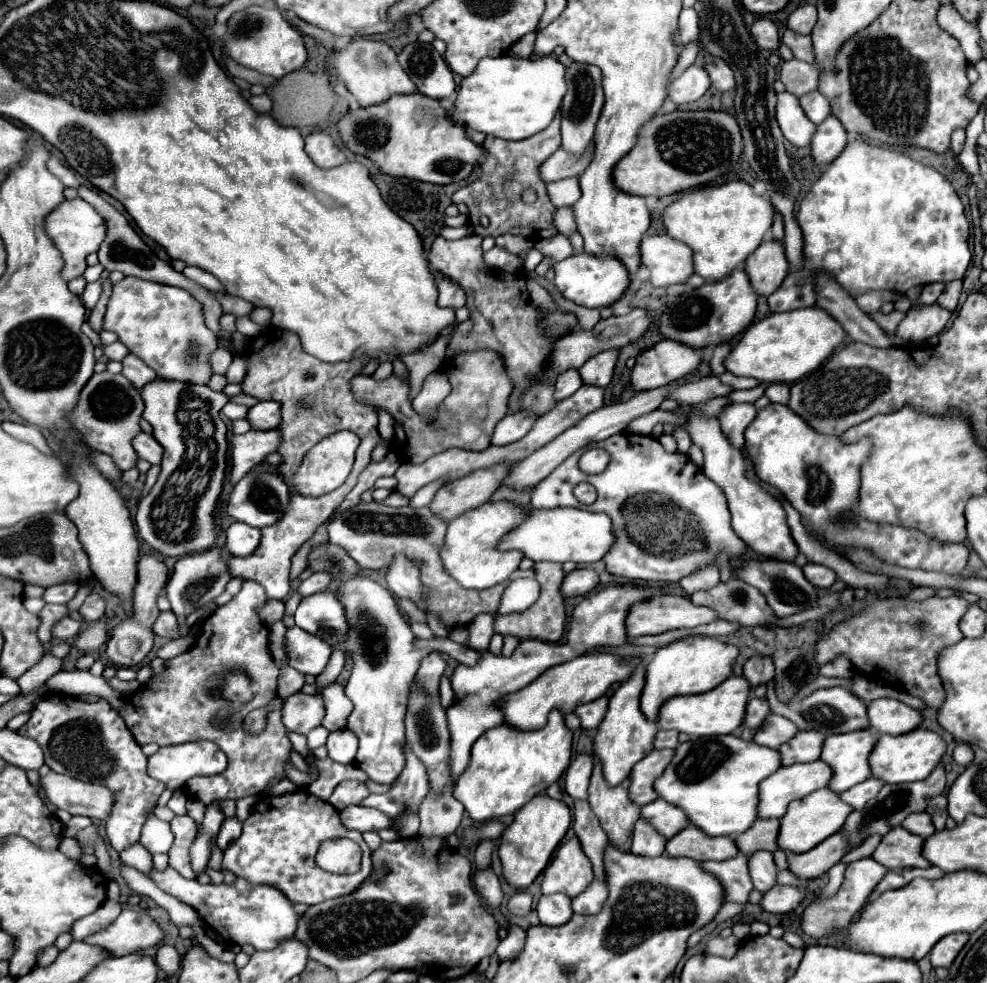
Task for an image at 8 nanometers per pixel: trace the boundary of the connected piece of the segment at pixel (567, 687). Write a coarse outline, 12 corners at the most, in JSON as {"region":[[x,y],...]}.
{"region":[[610,653],[550,667],[500,699],[504,723],[518,731],[546,725],[602,697],[626,679]]}

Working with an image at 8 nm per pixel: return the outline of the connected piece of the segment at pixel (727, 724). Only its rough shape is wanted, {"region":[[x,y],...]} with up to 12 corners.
{"region":[[748,681],[662,703],[656,723],[696,737],[736,733]]}

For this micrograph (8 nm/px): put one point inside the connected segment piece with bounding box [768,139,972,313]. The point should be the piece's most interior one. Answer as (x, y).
(876, 219)

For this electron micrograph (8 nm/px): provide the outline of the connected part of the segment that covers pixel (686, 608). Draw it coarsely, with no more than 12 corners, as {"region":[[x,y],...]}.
{"region":[[662,595],[632,605],[632,637],[694,629],[718,621],[714,609],[686,595]]}

